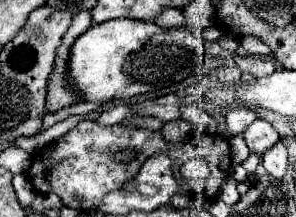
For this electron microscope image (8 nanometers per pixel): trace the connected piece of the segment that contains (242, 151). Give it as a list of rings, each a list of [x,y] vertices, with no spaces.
[[[243,134],[233,136],[233,138],[229,140],[229,144],[231,144],[231,158],[233,158],[233,162],[235,162],[235,164],[241,164],[241,162],[251,154],[251,150],[249,150],[249,148],[247,148],[247,144],[245,144]]]

